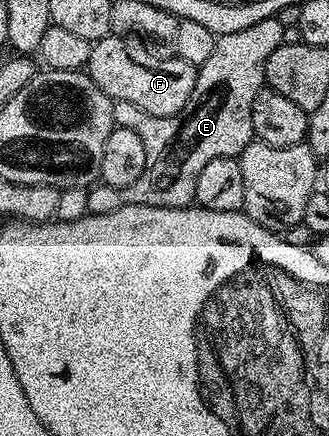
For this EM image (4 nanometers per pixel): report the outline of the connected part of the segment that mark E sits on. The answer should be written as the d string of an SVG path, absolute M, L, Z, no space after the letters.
M276 16L266 17L241 31L216 36L213 55L198 66L195 90L191 98L177 111L177 115L158 117L133 107L133 103L117 101L113 104L116 126L137 131L145 143L145 171L141 179L124 189L91 187L88 213L108 213L130 205L144 205L158 209L186 209L195 200L197 175L209 159L238 158L255 137L253 131L253 99L264 88L265 63L279 45L284 44L283 26Z

